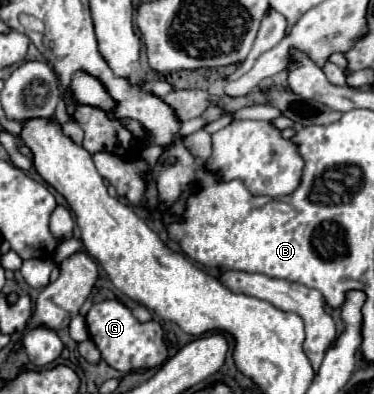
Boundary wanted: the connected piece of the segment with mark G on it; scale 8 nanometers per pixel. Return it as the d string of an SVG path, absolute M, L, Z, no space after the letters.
M106 300L96 302L90 312L86 314L88 332L94 344L98 346L102 358L108 366L112 366L118 372L132 372L142 368L158 368L168 358L168 344L164 340L164 328L158 320L150 322L138 322L132 312L120 304L118 300Z

